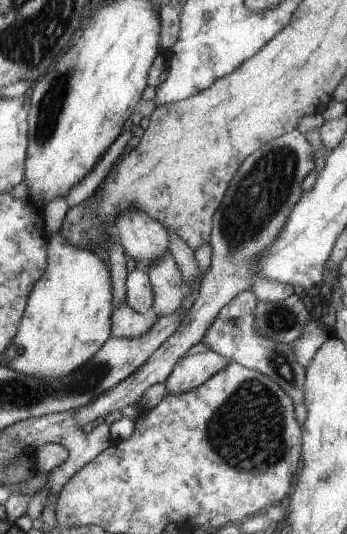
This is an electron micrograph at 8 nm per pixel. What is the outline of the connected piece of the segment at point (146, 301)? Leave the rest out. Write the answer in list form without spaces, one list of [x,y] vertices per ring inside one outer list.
[[[137,268],[128,272],[125,281],[127,290],[127,304],[139,314],[150,314],[154,301],[154,292],[150,278],[145,269]]]

